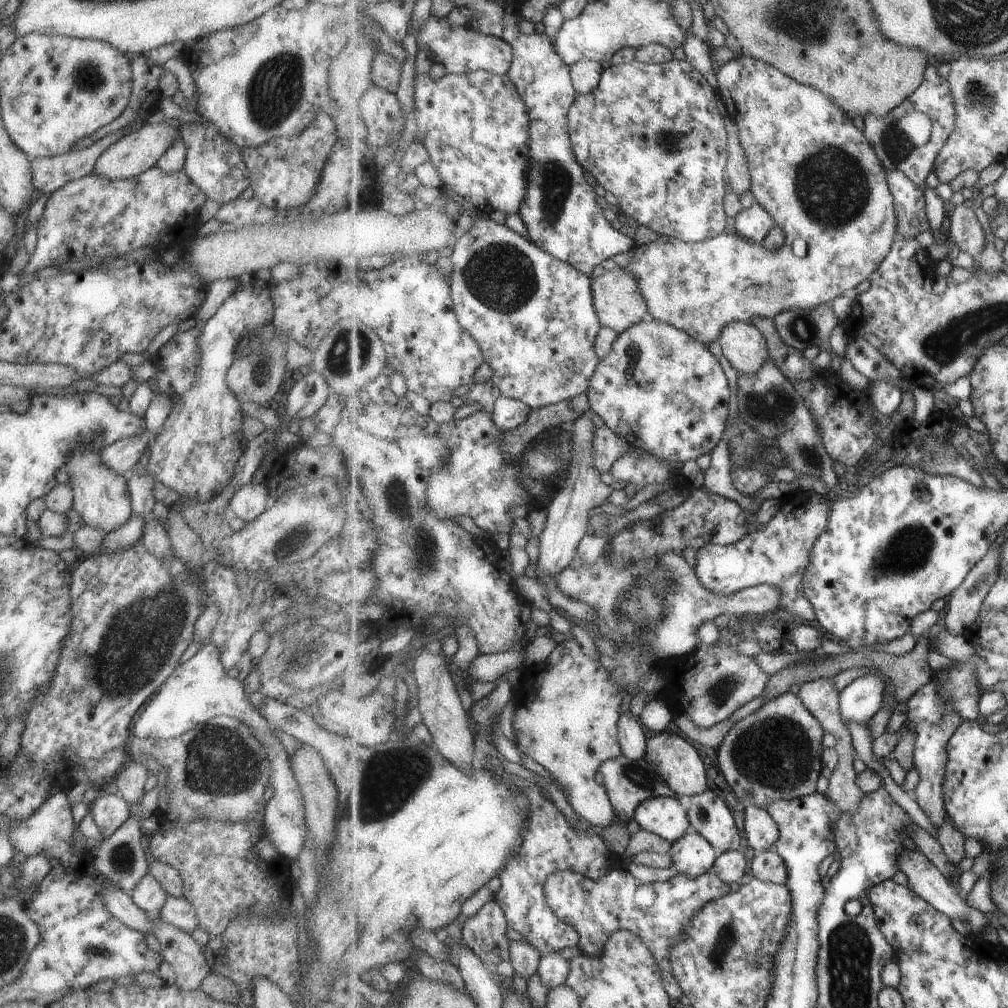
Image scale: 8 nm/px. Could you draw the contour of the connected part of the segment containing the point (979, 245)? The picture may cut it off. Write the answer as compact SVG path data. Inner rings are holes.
M969 204L952 207L949 234L961 251L978 257L985 244L982 216Z

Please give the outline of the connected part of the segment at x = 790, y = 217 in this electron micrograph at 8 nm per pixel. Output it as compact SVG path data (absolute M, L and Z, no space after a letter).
M746 53L717 67L716 74L717 89L727 102L727 112L733 118L737 118L737 124L741 128L741 140L743 140L743 148L747 150L749 168L751 168L752 185L750 189L757 197L758 202L772 214L777 226L786 232L785 244L778 251L772 251L765 248L761 243L749 242L745 238L742 239L736 236L732 230L723 231L715 238L699 242L687 242L675 237L660 235L654 241L639 246L635 257L630 260L626 267L616 266L616 268L625 269L634 277L637 277L643 296L649 305L651 318L672 324L681 330L686 330L690 335L693 335L695 340L704 342L706 345L713 342L713 340L719 340L723 328L733 321L750 322L753 316L774 319L780 312L790 308L814 309L820 304L831 302L833 298L837 298L845 290L855 288L860 281L867 280L880 267L898 237L896 200L888 183L888 169L881 162L880 156L877 156L876 149L873 148L864 131L861 132L853 124L852 120L833 102L830 96L827 96L817 87L799 84L797 80L787 76L780 68Z

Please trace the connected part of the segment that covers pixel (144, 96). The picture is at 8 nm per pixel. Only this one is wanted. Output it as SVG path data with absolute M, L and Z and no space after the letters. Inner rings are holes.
M143 54L135 55L130 62L130 73L132 76L132 89L130 90L128 105L123 112L104 127L97 128L89 136L83 136L77 140L70 151L76 152L85 147L89 147L95 141L103 138L107 133L112 133L121 127L127 127L135 121L135 116L143 108L143 104L149 102L149 96L159 92L158 76L163 72L160 65L151 63Z

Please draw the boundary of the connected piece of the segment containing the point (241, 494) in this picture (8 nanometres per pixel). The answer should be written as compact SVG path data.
M263 483L242 484L228 500L228 508L246 523L256 519L269 505L268 491Z

